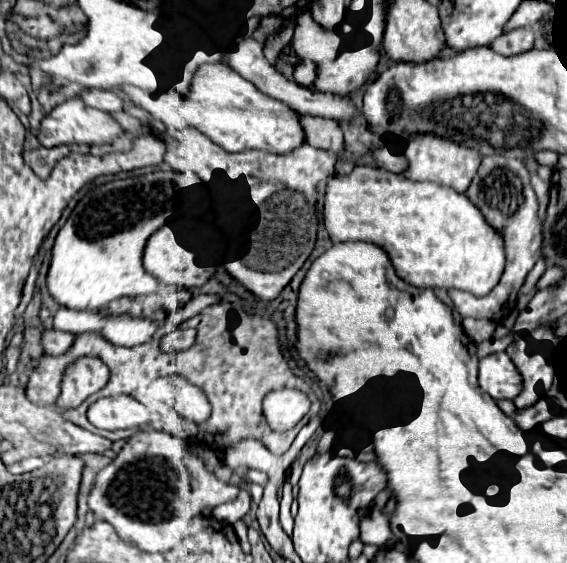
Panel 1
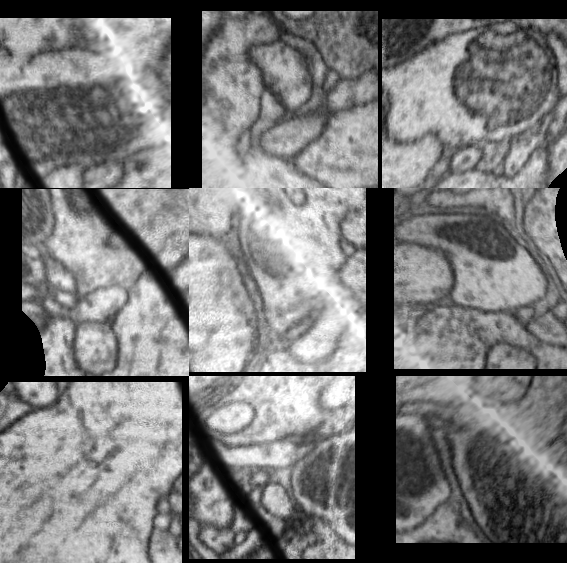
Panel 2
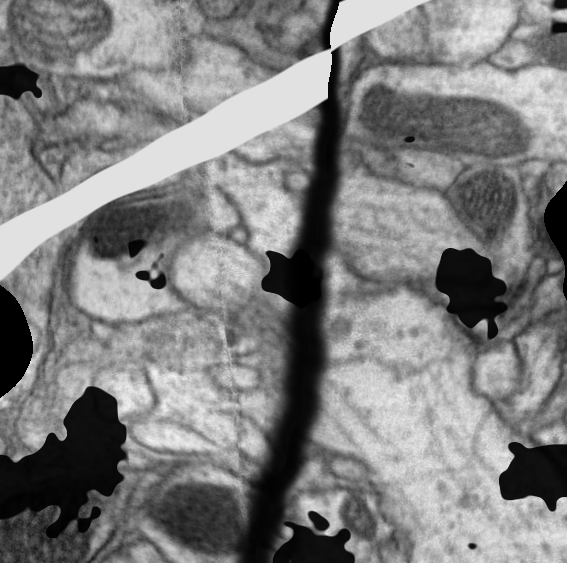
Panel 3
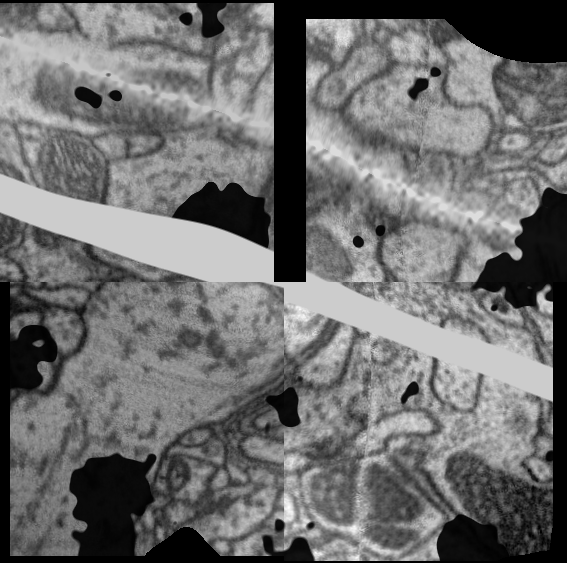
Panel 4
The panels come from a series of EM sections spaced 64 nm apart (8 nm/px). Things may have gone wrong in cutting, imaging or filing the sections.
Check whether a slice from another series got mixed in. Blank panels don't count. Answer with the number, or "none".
none

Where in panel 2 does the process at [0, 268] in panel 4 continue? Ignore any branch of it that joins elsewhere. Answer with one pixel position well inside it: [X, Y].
[56, 276]

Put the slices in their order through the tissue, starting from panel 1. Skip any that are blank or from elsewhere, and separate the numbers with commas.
1, 3, 2, 4

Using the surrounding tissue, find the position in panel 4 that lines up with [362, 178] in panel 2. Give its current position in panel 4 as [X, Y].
[399, 134]

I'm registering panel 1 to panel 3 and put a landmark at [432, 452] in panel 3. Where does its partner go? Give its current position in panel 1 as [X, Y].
[437, 430]

